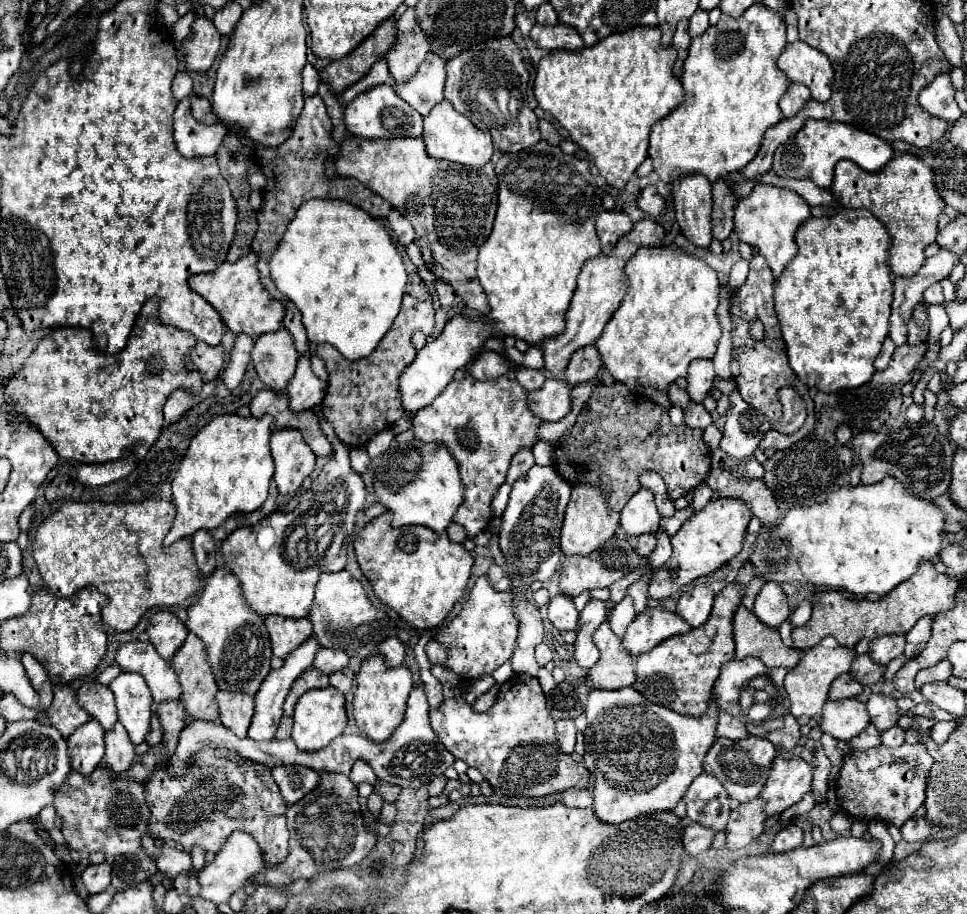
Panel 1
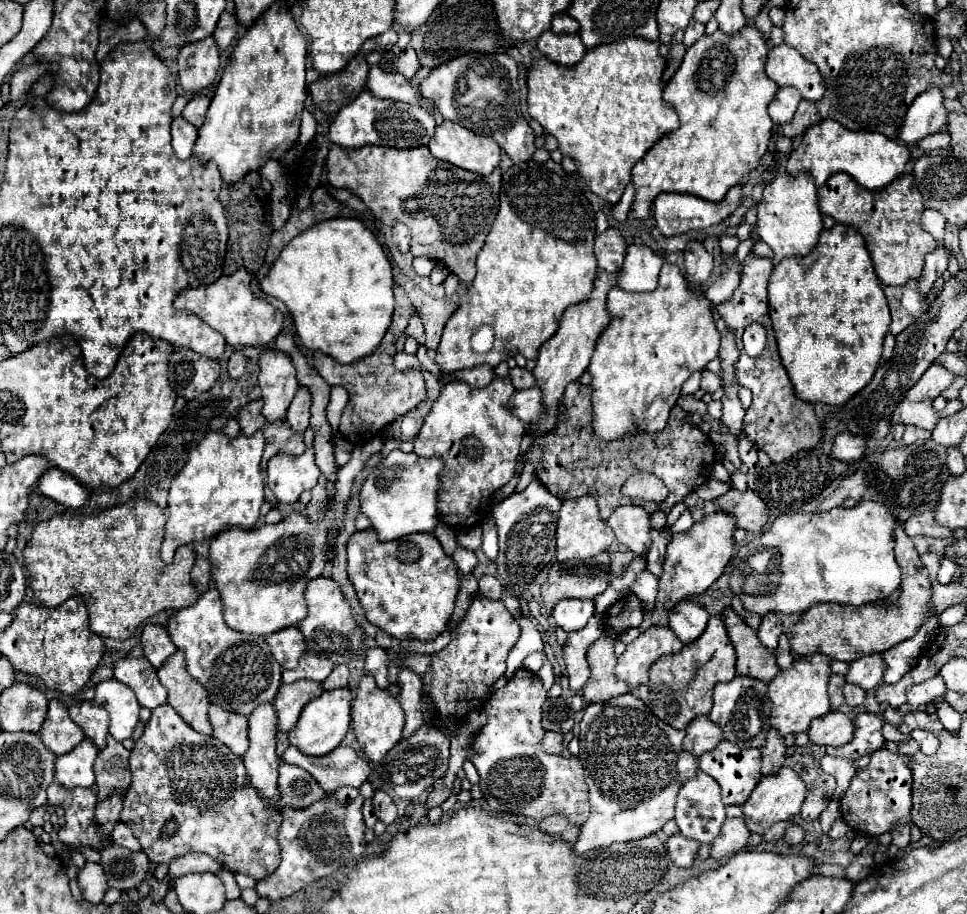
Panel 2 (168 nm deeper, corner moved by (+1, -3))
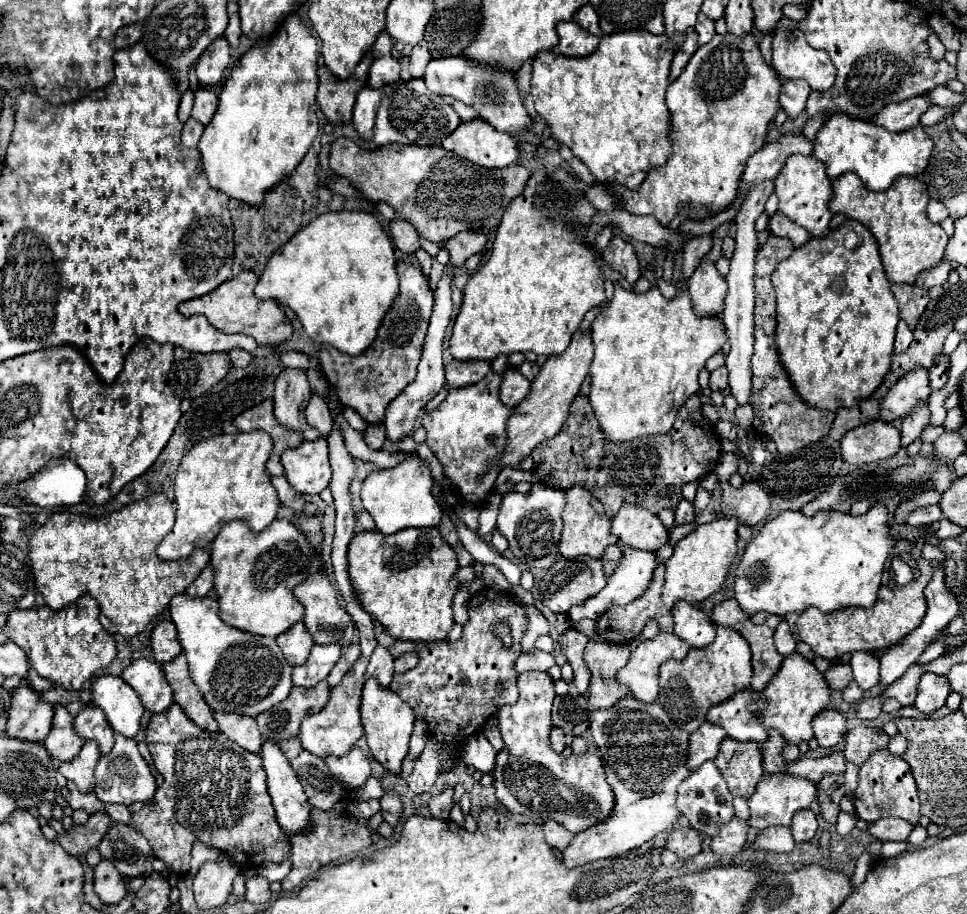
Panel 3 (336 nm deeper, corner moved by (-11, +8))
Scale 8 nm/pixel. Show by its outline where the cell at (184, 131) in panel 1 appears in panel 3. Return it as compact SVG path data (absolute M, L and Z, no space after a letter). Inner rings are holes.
M188 119L184 123L184 129L182 129L182 143L186 147L196 147L200 137L202 137L202 131L204 131L204 125L200 125L196 119Z

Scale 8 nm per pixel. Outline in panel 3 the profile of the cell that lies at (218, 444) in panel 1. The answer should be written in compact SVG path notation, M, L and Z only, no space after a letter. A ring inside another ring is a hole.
M264 431L216 435L196 443L182 459L174 491L176 491L176 523L158 545L164 561L188 557L196 547L208 547L228 521L246 521L254 533L266 529L278 513L280 501L266 473L266 461L272 451L272 437Z

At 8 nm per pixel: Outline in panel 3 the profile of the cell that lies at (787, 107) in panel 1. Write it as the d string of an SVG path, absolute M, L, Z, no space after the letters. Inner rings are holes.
M788 79L782 83L780 91L780 107L794 119L798 113L806 109L806 99L810 95L810 85L802 79Z

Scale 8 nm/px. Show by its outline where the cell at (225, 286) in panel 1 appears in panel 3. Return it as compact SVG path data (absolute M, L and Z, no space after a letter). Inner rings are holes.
M244 271L238 277L232 277L226 283L222 283L212 293L180 303L178 311L186 317L204 315L212 327L216 327L224 333L244 333L244 335L254 337L258 345L276 347L292 337L292 323L286 319L286 315L278 303L262 301L254 295L256 281L258 281L258 277L252 271Z

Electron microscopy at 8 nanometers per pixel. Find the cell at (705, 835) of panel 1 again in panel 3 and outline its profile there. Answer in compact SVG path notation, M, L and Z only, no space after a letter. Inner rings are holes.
M674 829L666 837L666 849L676 853L680 859L690 859L700 853L702 837L696 829Z

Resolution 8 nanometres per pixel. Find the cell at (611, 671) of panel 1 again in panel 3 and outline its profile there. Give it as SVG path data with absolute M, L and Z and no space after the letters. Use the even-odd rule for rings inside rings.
M590 639L584 649L584 661L592 673L588 687L588 705L590 709L610 709L626 697L626 687L618 683L616 673L628 663L630 647L628 645L610 645L600 639Z

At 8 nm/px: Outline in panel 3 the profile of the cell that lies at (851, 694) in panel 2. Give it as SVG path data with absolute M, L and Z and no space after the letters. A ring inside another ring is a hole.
M852 681L852 683L842 691L844 701L846 701L846 703L850 703L850 705L852 705L852 703L858 703L858 701L862 699L862 695L864 695L864 691L862 691L854 681Z

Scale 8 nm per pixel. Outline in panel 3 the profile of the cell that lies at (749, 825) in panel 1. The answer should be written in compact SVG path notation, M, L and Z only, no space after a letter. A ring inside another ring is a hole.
M732 817L728 823L720 825L718 835L712 837L710 847L718 857L732 859L744 849L746 833L748 833L748 823L740 821L738 817Z

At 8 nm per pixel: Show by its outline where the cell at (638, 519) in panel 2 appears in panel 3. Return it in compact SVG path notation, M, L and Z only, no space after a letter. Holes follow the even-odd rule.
M622 505L618 515L612 519L610 533L616 535L626 547L658 551L668 543L668 531L662 521L636 505Z

